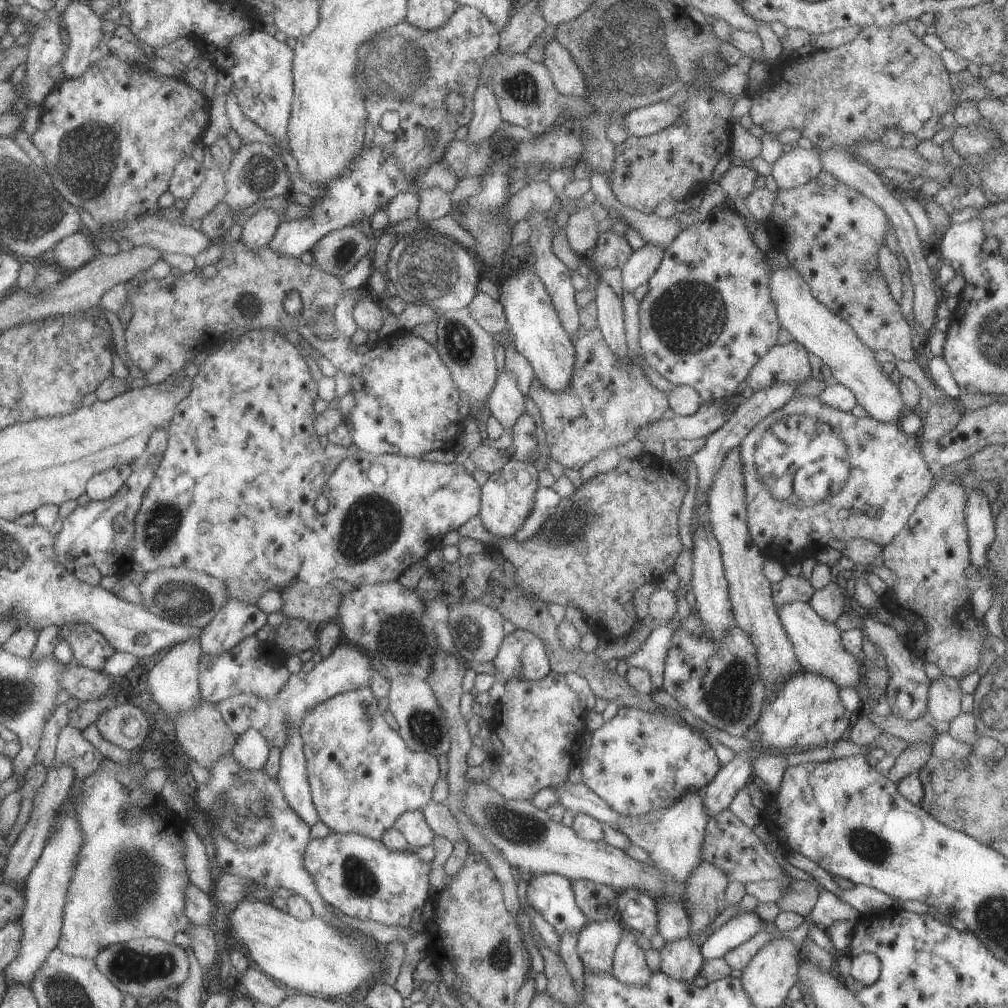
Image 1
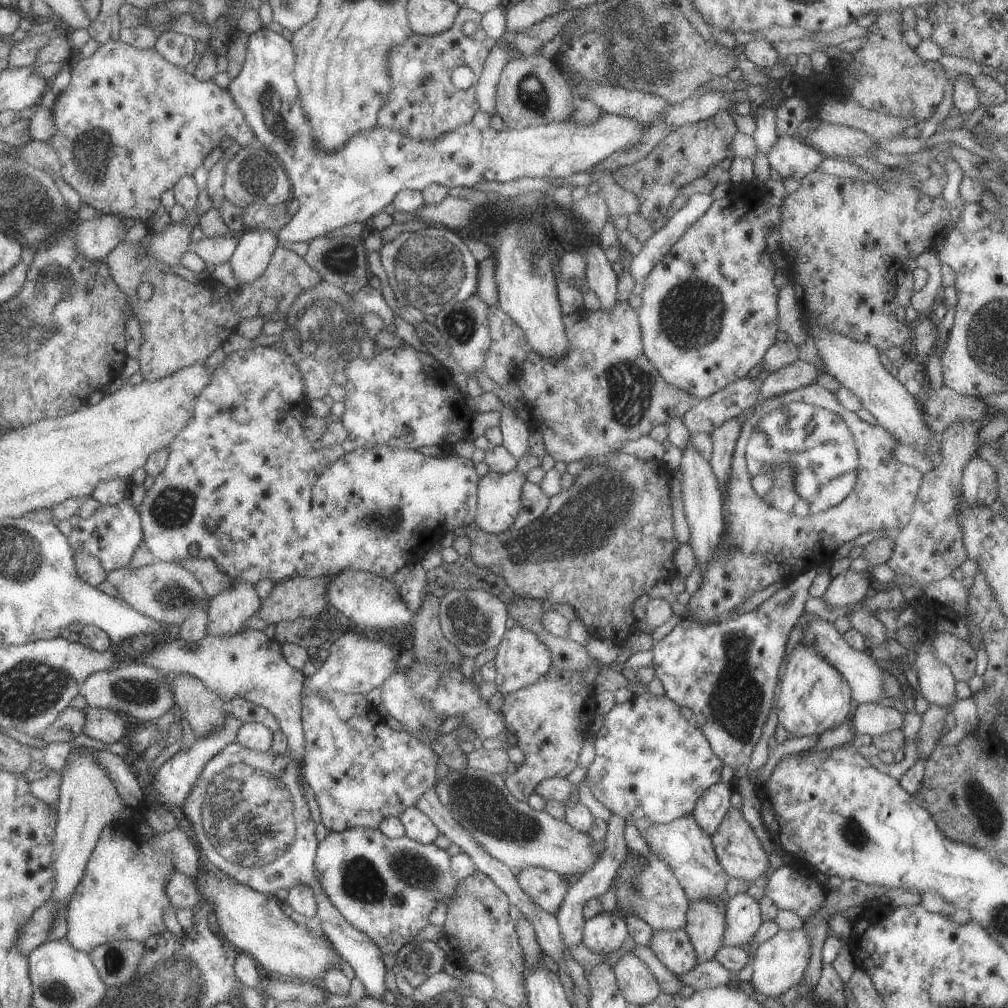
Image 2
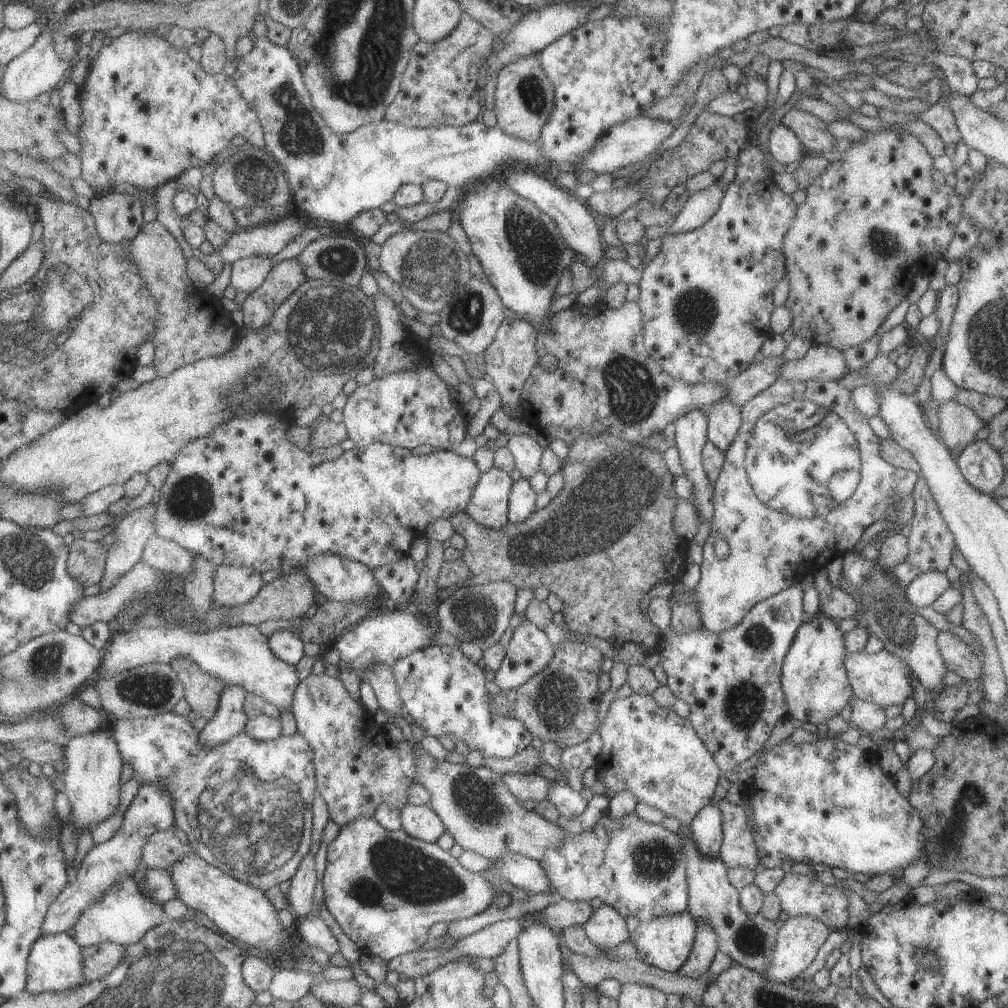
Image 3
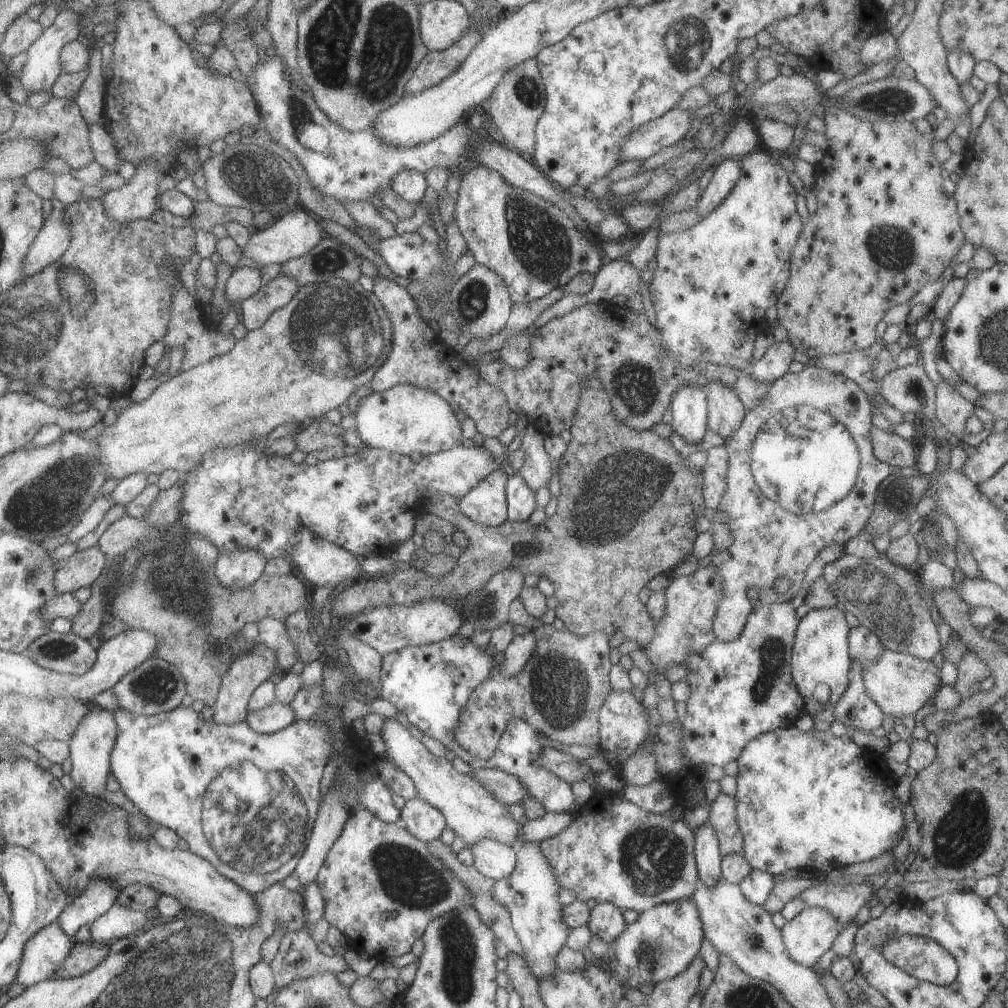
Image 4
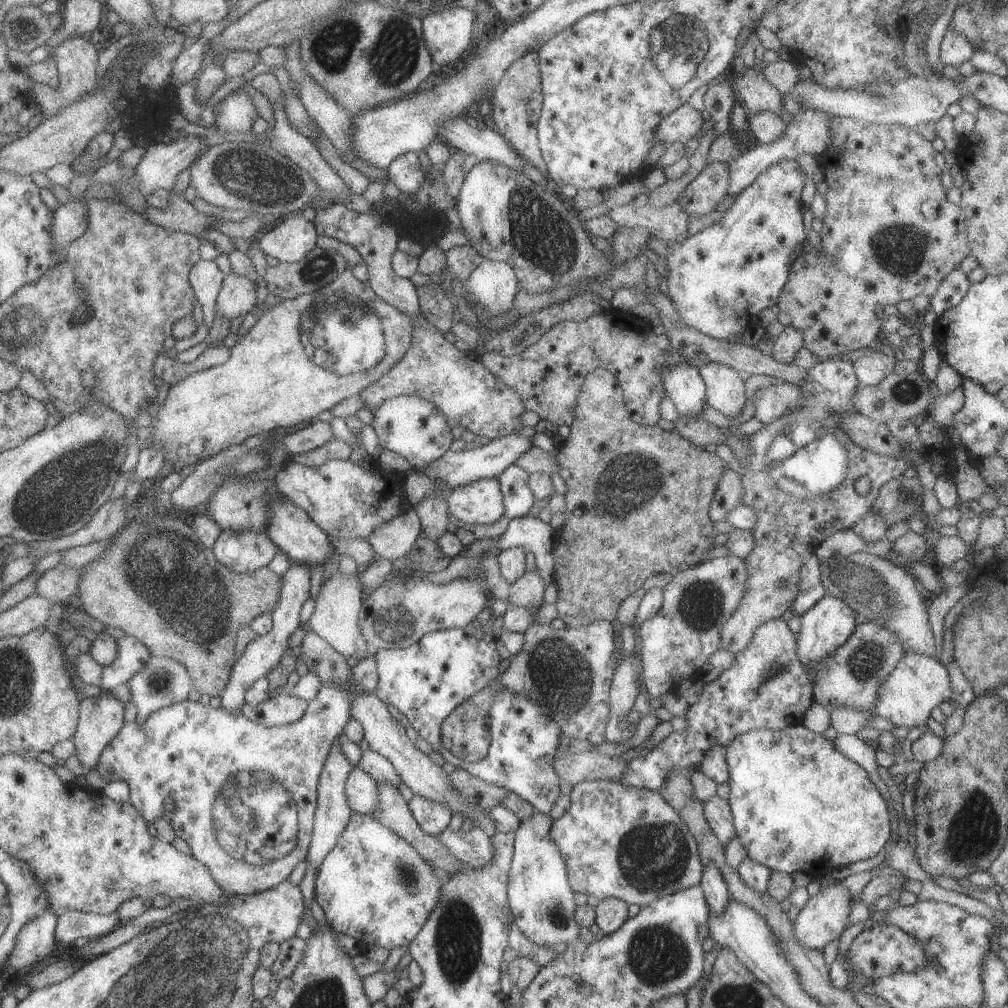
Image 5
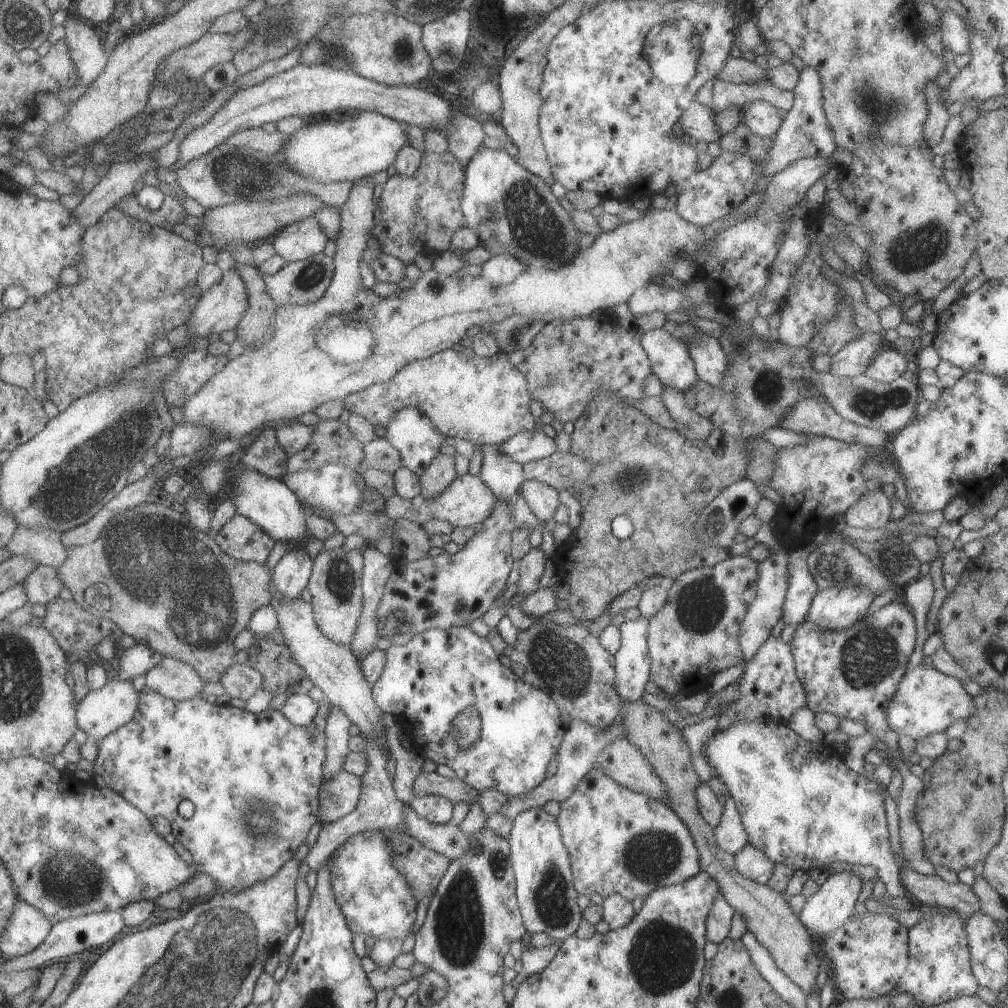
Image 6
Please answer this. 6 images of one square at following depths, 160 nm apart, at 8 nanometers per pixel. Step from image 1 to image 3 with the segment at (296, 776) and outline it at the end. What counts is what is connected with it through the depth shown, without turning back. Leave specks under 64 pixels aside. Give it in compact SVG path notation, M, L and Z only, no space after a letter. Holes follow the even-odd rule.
M142 625L141 626L133 626L135 630L131 630L131 632L124 632L123 634L113 634L113 638L111 638L111 644L109 644L109 649L105 648L105 651L103 654L103 660L101 660L101 666L98 666L98 669L96 670L96 673L94 674L93 678L89 680L87 683L82 684L82 687L78 690L76 694L79 694L81 689L88 684L93 684L94 680L97 677L100 678L107 678L107 676L115 676L117 672L122 672L123 670L130 670L139 666L143 666L145 664L169 664L171 660L175 660L175 658L186 658L186 660L190 660L193 662L193 664L196 664L197 668L203 672L203 674L209 674L209 676L213 678L217 678L217 680L221 680L223 682L224 686L237 686L239 688L243 688L246 693L251 692L253 696L259 696L259 698L263 700L267 700L269 704L273 704L275 708L280 710L291 710L291 702L293 702L293 694L295 692L295 688L297 688L297 684L299 684L299 678L297 678L297 672L295 672L295 668L293 666L289 666L289 664L285 664L285 662L282 662L271 652L271 648L269 648L269 644L267 644L267 637L263 636L259 630L257 630L257 625L240 625L237 627L222 627L221 629L216 630L209 630L206 632L196 632L192 633L191 630L185 629L183 626L170 626L168 625L165 628L145 628Z

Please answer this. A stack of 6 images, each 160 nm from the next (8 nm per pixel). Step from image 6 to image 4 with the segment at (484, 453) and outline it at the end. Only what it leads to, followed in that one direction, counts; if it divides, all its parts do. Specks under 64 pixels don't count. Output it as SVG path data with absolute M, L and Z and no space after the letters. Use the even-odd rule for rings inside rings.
M516 472L508 476L505 486L506 510L509 521L522 522L529 519L536 508L534 491Z

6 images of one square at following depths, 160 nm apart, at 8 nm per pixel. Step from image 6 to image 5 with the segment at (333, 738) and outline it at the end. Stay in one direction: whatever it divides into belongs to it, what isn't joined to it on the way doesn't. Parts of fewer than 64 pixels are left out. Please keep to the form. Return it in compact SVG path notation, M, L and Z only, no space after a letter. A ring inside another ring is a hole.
M335 738L333 744L331 744L331 748L329 748L329 754L327 754L327 758L325 758L323 768L318 775L316 810L310 844L304 861L307 865L315 868L315 871L318 870L323 858L329 853L329 850L333 849L337 838L349 823L352 811L351 808L347 806L347 798L345 798L345 780L347 780L347 776L349 776L352 768L351 764L347 762L347 758L341 754L339 740Z

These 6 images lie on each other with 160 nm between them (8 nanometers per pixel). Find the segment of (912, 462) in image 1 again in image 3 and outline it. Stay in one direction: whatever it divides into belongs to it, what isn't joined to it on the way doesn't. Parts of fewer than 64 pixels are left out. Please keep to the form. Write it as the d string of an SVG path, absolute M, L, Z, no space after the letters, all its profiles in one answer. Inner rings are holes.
M778 378L774 384L759 392L757 396L753 396L751 400L740 407L740 426L737 435L731 440L731 444L729 444L727 452L724 454L721 471L713 485L713 518L710 522L709 535L702 545L702 562L699 564L701 577L693 589L701 627L709 630L709 632L718 634L723 630L732 628L743 620L743 616L755 604L777 594L781 590L786 590L789 586L805 578L803 577L805 576L803 574L803 560L811 564L809 566L811 570L819 568L819 566L825 568L835 557L842 556L846 551L852 549L861 537L867 536L873 522L888 520L893 524L893 527L898 529L901 529L905 524L910 524L914 514L912 492L919 475L916 471L894 468L881 458L879 455L881 440L869 428L865 416L851 404L851 398L849 398L851 394L849 392L845 386L839 386L837 381L805 380L805 382L785 382L785 380ZM796 399L807 400L814 408L827 408L827 410L837 414L849 428L851 434L855 436L857 450L860 454L860 482L853 495L839 505L835 505L828 513L809 519L794 518L767 508L765 504L759 502L750 486L746 467L744 466L747 438L749 438L751 428L757 423L757 420L775 406ZM716 540L724 540L729 545L729 554L723 559L713 556L712 545Z

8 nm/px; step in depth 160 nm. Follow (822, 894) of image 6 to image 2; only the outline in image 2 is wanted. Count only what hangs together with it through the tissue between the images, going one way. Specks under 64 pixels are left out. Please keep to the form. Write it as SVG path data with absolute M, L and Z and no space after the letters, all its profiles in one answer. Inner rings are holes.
M802 928L793 931L778 930L769 940L759 944L754 953L751 961L753 974L748 983L755 988L755 992L767 998L777 998L802 981L810 954L809 938Z

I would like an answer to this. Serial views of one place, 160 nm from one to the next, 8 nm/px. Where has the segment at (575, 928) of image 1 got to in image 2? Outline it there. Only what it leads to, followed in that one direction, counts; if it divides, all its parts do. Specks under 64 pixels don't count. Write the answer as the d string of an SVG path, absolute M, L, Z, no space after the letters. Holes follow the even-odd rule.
M539 867L519 871L516 880L531 902L551 916L558 911L570 885L561 875Z

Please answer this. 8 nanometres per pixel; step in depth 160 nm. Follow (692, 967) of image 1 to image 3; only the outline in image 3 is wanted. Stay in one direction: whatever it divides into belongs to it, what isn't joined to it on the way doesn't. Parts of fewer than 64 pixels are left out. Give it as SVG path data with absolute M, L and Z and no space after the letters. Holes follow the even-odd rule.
M681 912L681 914L661 916L661 918L640 922L639 926L635 928L635 932L630 933L629 939L637 950L638 960L643 960L643 962L660 970L676 973L688 958L694 937L694 919L688 912Z

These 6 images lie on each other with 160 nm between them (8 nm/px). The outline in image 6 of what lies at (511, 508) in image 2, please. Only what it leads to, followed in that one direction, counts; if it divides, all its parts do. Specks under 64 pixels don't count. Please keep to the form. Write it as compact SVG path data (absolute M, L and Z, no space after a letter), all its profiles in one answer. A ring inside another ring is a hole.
M466 473L463 476L457 476L441 494L431 496L431 498L425 499L418 495L409 502L407 499L393 494L384 502L384 509L385 516L391 521L395 519L407 520L407 522L410 521L422 527L429 520L441 520L448 522L451 527L477 528L493 512L495 504L497 504L497 498L485 486L481 476L479 474L471 476L471 474Z

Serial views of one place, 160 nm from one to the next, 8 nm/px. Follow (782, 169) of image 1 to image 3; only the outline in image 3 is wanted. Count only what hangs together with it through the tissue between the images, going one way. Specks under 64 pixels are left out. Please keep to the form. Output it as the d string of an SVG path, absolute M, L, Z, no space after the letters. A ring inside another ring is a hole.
M781 124L770 131L768 148L773 160L785 166L794 161L799 162L806 156L799 138Z

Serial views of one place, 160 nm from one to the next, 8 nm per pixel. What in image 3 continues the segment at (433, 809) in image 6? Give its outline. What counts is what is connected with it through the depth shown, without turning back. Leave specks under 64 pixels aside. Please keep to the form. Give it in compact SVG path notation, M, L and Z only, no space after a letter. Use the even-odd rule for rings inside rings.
M405 805L400 809L402 830L412 838L433 843L443 834L445 828L439 816L429 805Z

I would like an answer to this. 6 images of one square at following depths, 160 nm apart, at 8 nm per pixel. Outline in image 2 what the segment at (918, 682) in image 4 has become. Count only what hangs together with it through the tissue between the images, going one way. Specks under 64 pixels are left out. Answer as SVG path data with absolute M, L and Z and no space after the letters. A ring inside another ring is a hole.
M804 612L799 614L797 618L797 625L801 627L801 640L803 644L809 644L809 648L813 647L813 650L817 652L819 656L829 666L833 666L841 678L845 680L847 686L850 688L850 698L859 703L876 703L877 700L881 700L884 697L883 688L883 671L875 659L871 658L869 653L865 651L858 652L847 645L847 642L843 640L843 636L837 632L831 622L827 620L821 620L821 618L813 619L809 616L805 619Z

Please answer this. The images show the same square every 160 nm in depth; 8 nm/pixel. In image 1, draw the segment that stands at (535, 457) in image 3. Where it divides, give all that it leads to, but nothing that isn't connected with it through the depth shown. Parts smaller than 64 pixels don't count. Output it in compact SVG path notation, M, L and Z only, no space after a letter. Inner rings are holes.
M503 370L497 376L492 391L486 398L490 416L493 416L501 426L511 431L520 414L524 413L525 398L517 389L515 378L508 371Z

